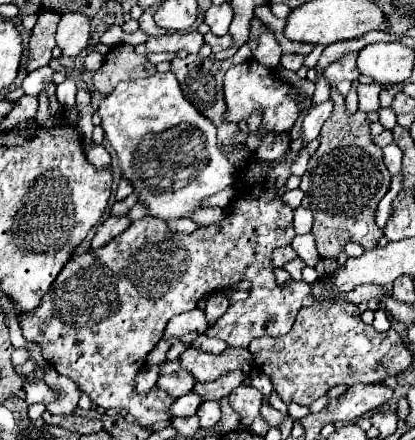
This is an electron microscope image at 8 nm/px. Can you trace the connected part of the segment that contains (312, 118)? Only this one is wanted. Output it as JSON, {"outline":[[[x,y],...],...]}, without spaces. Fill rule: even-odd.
{"outline":[[[324,101],[324,103],[318,103],[316,107],[312,107],[308,111],[308,115],[304,117],[304,123],[302,123],[302,131],[304,131],[304,143],[308,145],[312,139],[316,139],[320,135],[320,129],[324,125],[324,121],[330,117],[332,113],[332,101]]]}

